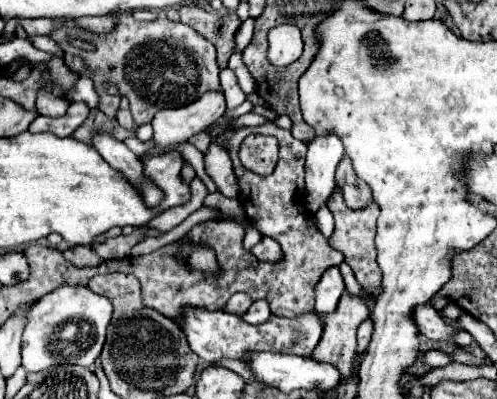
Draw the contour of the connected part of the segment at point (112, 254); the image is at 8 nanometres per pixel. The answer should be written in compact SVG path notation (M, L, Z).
M129 234L129 236L117 236L117 238L107 238L105 242L93 242L91 250L99 254L101 258L123 258L129 256L133 244L143 240L141 234Z

